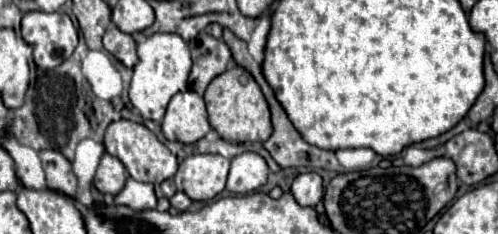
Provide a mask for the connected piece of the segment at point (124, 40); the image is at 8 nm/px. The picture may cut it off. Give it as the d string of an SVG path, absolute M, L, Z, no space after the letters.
M110 27L104 35L104 49L112 53L124 67L132 69L138 61L136 57L136 41L132 35L122 33L118 27Z

